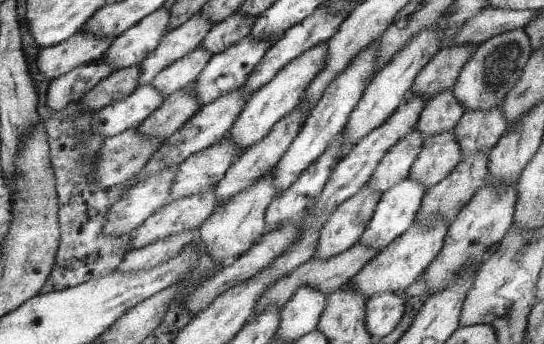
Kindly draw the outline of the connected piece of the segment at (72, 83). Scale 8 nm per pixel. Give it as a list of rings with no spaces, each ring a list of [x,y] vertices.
[[[102,58],[92,60],[86,66],[61,75],[51,80],[47,89],[47,106],[53,112],[67,108],[71,102],[81,100],[93,90],[103,79],[112,73],[111,66]]]

